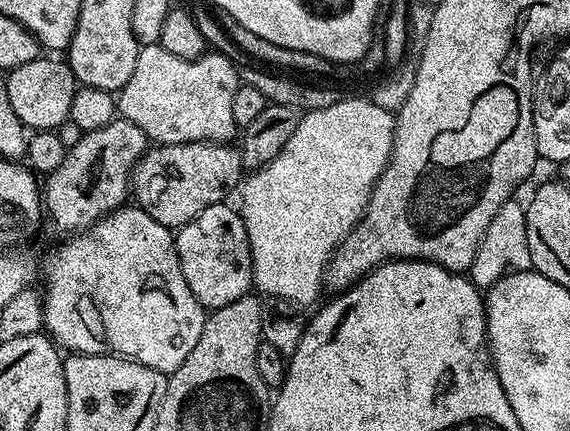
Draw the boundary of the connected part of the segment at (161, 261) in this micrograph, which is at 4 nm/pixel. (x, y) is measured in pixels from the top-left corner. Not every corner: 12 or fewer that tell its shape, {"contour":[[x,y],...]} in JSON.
{"contour":[[125,204],[42,266],[57,347],[171,374],[206,317]]}

